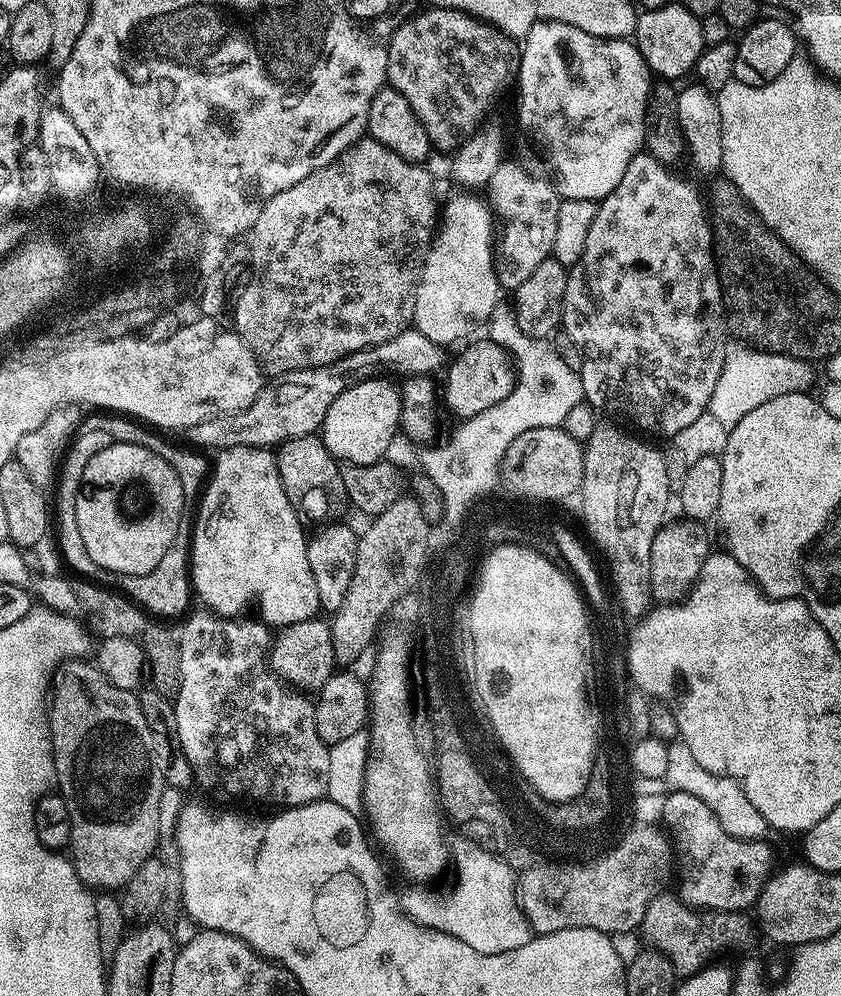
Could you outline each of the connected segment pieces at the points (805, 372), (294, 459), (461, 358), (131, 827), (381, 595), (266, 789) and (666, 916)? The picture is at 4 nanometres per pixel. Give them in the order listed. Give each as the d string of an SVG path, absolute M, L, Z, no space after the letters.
M740 342L728 348L722 366L722 374L718 374L718 386L714 386L714 394L708 403L708 412L718 418L718 422L729 426L742 422L750 410L762 406L762 402L770 402L770 398L778 398L778 394L794 394L808 392L812 384L813 365L793 356L782 356L776 353L762 352Z
M319 435L294 438L279 445L274 455L278 474L282 478L282 486L286 490L286 498L294 501L297 513L305 521L327 521L331 517L328 515L332 512L332 500L344 496L344 483L340 477L341 465L336 457L330 454L323 439Z
M489 338L473 339L473 344L465 343L456 361L446 368L448 381L442 384L442 400L448 403L448 408L457 418L467 418L489 409L496 402L502 401L515 388L517 373L513 356L508 350L496 344Z
M84 658L68 660L60 665L52 677L52 686L50 689L50 703L47 705L48 714L48 733L52 736L52 767L54 769L54 780L60 783L58 794L66 802L66 810L70 814L70 826L72 827L72 839L70 841L70 859L76 868L78 878L86 885L89 890L120 890L125 884L138 874L142 862L153 859L152 852L160 840L160 831L158 830L158 802L160 796L164 793L166 781L164 771L170 766L170 752L164 749L164 744L160 741L157 729L142 714L139 695L135 691L127 688L119 688L109 682L105 676L100 673L99 667L95 663L89 662Z
M405 494L400 497L394 506L386 506L382 514L371 517L369 526L365 532L359 533L356 541L356 573L350 578L350 586L346 586L346 598L342 598L342 606L338 606L335 612L331 613L330 623L332 625L332 649L336 655L336 664L340 666L352 666L352 663L367 650L373 647L376 640L376 630L382 620L382 614L388 604L396 596L404 592L409 584L416 579L419 572L421 557L424 554L425 531L422 528L420 512L417 512L421 505L419 499L411 500L411 495Z
M208 610L193 611L183 621L180 632L178 628L178 679L180 689L174 697L174 720L176 716L176 736L180 739L179 751L188 765L192 768L192 775L197 785L201 784L208 792L221 792L224 796L253 796L260 804L273 804L276 810L297 808L315 800L322 800L328 794L328 779L330 778L329 745L318 738L316 726L316 706L307 695L296 690L289 690L273 673L266 663L266 653L270 648L269 625L259 619L244 620L245 618L229 618L218 616Z
M661 894L650 902L646 910L642 933L644 932L645 938L652 943L649 945L667 958L681 977L687 978L719 961L716 960L719 956L736 952L751 942L754 924L746 917L744 912L697 910L684 903L679 895Z

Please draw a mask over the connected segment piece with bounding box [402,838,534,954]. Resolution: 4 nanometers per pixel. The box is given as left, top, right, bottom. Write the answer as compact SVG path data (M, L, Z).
M461 838L450 852L451 859L456 864L456 885L452 892L442 896L436 892L408 892L403 893L402 907L408 917L417 924L445 932L448 936L458 938L458 942L466 942L478 954L506 954L506 950L518 950L518 946L526 946L534 935L524 911L520 909L518 899L518 876L502 857L488 852L482 845L473 840Z

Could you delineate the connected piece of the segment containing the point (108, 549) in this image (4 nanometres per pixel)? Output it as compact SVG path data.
M120 442L106 446L106 450L98 450L94 458L83 461L82 467L84 473L76 495L76 517L87 553L100 568L116 573L117 577L150 574L150 570L162 562L162 554L166 554L182 526L180 519L184 516L186 501L178 474L174 474L170 462L162 459L159 451L152 449L151 452L140 444Z

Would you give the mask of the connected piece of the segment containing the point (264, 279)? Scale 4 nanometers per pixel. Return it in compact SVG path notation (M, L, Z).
M361 138L354 141L346 151L336 160L332 160L326 166L322 166L318 170L314 170L314 174L310 174L306 178L302 178L302 182L294 182L294 186L290 186L290 190L282 190L278 194L274 194L269 200L263 201L259 212L256 214L256 221L252 227L250 235L247 237L248 248L252 251L252 260L250 256L250 272L252 268L252 281L248 284L248 289L244 293L241 291L234 300L234 331L238 333L242 339L248 343L250 349L256 359L260 362L260 367L265 373L271 374L273 377L279 378L285 374L291 374L302 370L303 368L327 368L330 362L338 362L338 358L342 358L346 354L354 354L363 348L370 346L378 346L382 342L390 342L394 338L394 334L402 334L402 330L409 327L413 323L412 315L414 314L414 302L416 301L416 287L420 281L420 270L424 266L424 257L428 255L429 247L434 239L434 229L438 224L438 204L436 208L436 188L434 178L429 174L424 164L411 164L406 162L404 158L398 158L398 154L394 154L392 150L386 150L386 146L382 146L382 142L371 138Z

